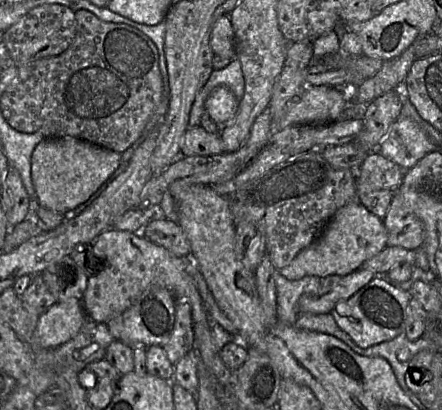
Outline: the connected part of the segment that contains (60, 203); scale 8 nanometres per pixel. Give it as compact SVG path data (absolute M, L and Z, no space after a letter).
M72 137L64 138L44 138L34 149L31 157L31 174L32 174L32 183L35 190L35 195L37 202L44 208L50 209L54 212L65 214L70 216L73 214L73 210L83 202L85 202L107 179L108 177L115 172L121 163L121 153L115 152L113 150L97 146Z

